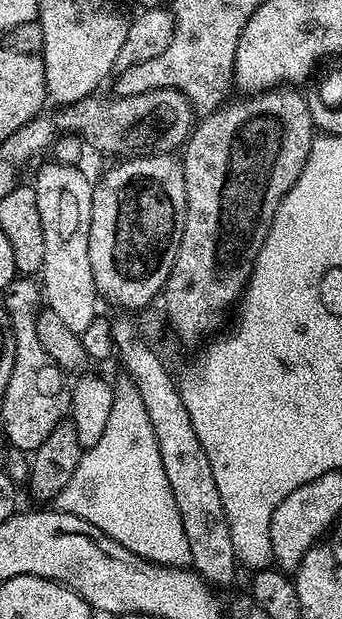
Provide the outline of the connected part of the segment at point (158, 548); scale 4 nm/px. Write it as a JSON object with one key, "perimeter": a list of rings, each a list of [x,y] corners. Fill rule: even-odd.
{"perimeter":[[[123,378],[123,381],[114,385],[111,413],[106,427],[103,428],[102,437],[95,447],[82,451],[71,479],[67,480],[66,487],[61,488],[55,497],[50,499],[49,506],[55,511],[79,516],[80,519],[95,524],[107,537],[145,561],[174,568],[183,568],[191,564],[182,517],[179,516],[175,496],[172,495],[167,474],[163,469],[159,444],[155,440],[154,429],[151,427],[146,409],[143,408],[138,390],[134,388],[130,379]]]}

